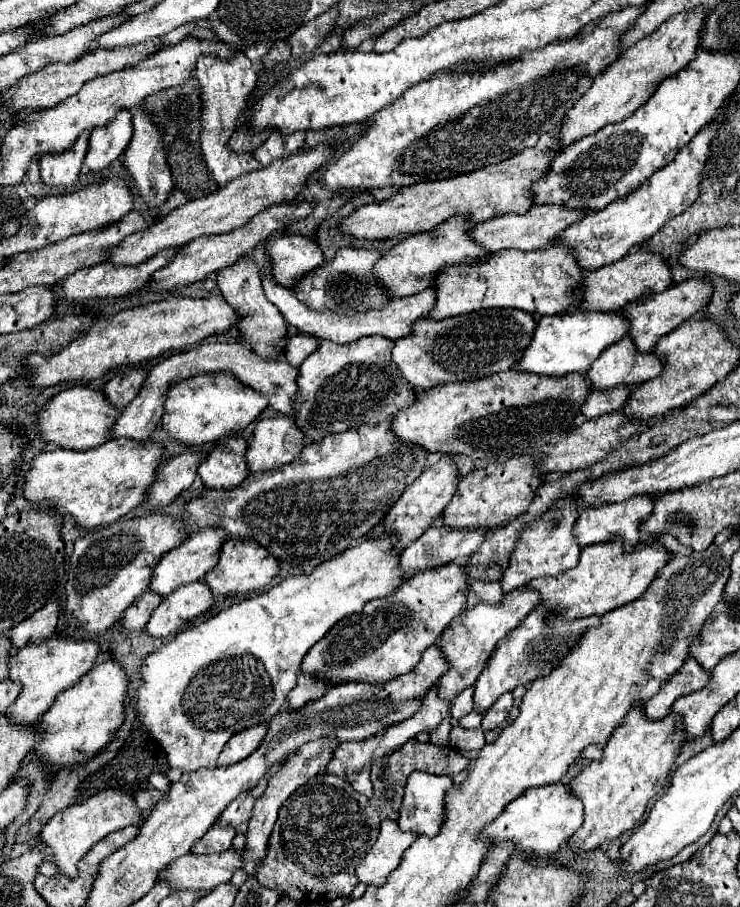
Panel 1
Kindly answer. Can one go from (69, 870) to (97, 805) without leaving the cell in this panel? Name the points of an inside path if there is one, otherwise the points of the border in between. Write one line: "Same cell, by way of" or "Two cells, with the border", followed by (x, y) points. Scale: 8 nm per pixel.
Same cell, by way of (69, 868), (87, 825)

